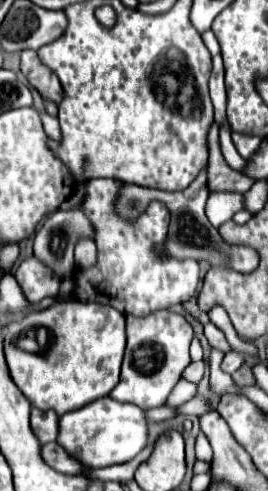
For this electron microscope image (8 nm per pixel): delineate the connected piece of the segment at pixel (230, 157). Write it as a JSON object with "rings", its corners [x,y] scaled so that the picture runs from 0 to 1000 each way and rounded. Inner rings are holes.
{"rings":[[[843,246],[840,253],[825,257],[817,267],[825,310],[840,328],[862,342],[903,350],[907,342],[914,342],[918,328],[896,318],[896,314],[881,305],[862,281],[862,273],[866,265],[854,257],[851,246]]]}

